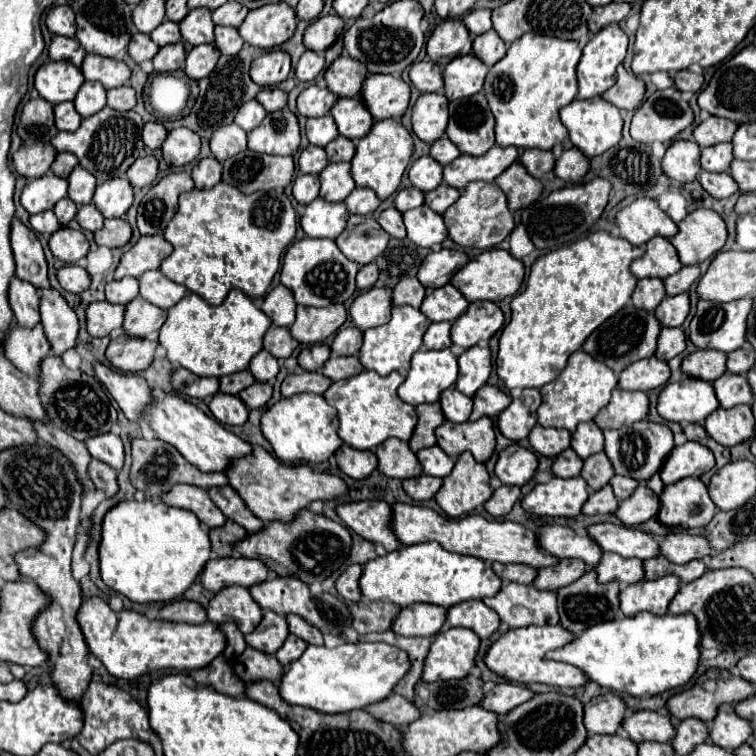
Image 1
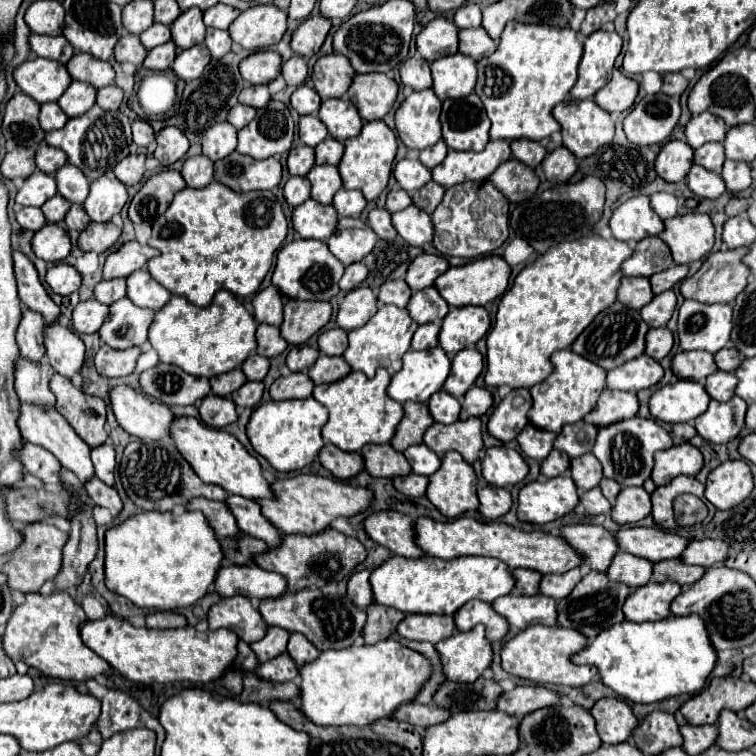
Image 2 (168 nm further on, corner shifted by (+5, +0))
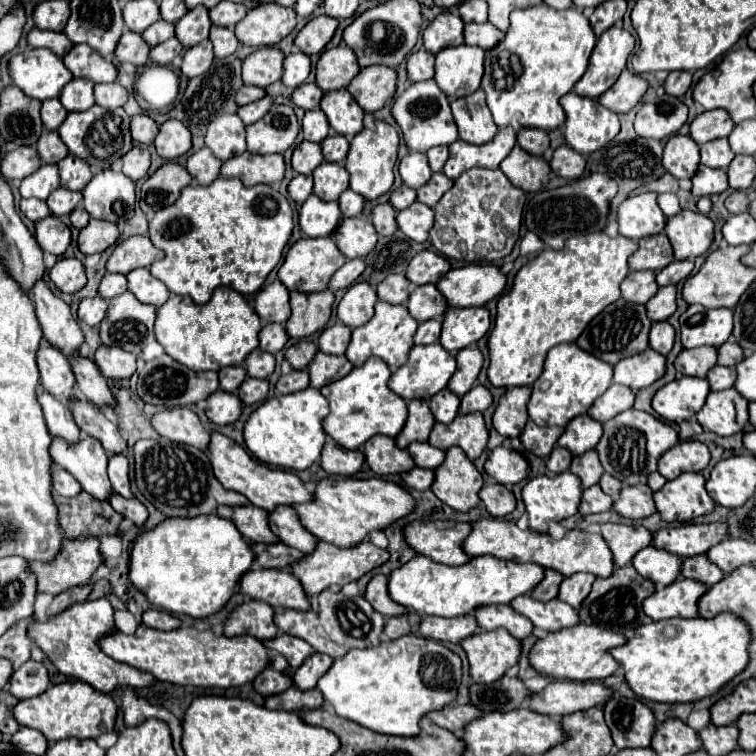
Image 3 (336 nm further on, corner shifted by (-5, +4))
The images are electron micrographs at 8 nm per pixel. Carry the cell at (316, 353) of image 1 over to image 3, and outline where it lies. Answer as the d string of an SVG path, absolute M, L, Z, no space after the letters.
M300 340L298 344L294 344L294 346L290 346L286 350L286 360L290 362L290 366L294 370L304 370L312 362L312 358L314 358L316 352L318 352L316 344L306 342L306 340Z

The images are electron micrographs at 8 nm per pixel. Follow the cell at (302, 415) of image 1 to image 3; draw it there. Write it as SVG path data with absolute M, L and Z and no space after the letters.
M316 388L268 398L250 414L244 424L246 448L266 466L284 470L306 470L320 458L326 440L322 420L328 416L328 412L328 402Z

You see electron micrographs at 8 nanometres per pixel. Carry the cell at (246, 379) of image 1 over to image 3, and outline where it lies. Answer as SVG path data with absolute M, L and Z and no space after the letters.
M242 366L220 368L218 378L220 378L220 388L224 392L236 392L240 388L240 384L244 382L244 378L246 378L246 370Z

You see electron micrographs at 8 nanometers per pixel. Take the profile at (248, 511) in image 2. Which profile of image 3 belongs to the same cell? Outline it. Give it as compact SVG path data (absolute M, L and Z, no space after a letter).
M278 506L276 512L270 514L270 528L280 538L280 542L298 548L304 554L314 552L314 544L318 544L318 538L300 524L296 510L290 506Z

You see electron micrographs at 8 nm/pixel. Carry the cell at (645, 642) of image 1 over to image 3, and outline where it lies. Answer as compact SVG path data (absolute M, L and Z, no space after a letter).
M734 614L716 618L670 618L636 628L628 644L612 648L614 660L626 668L626 680L636 696L652 702L696 702L720 692L750 660L750 626Z

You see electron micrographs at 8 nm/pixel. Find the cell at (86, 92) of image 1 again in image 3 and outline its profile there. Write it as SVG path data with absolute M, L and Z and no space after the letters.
M74 78L70 80L62 92L60 92L60 102L68 112L80 112L80 110L88 110L90 106L94 106L94 82L86 80L86 78Z

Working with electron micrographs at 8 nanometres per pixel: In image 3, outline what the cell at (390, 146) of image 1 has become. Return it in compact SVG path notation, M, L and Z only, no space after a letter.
M376 120L374 130L362 130L350 142L350 152L346 156L344 168L350 172L350 188L362 194L366 200L376 200L388 192L394 184L394 164L398 158L398 132L394 126Z

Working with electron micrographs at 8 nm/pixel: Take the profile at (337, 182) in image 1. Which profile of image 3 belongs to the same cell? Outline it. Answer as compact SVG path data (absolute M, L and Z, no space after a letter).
M322 162L312 172L314 176L314 194L320 200L338 200L340 194L348 188L348 170L342 164Z

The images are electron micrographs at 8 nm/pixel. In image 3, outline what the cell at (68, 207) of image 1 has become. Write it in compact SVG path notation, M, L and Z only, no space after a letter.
M56 188L46 200L46 204L48 204L48 208L54 216L70 214L80 202L82 202L82 194L80 192L70 192L66 188Z

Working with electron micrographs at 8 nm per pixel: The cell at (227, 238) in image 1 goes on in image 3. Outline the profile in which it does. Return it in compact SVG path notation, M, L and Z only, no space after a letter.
M216 178L210 186L186 186L180 198L154 214L148 236L164 252L164 260L150 266L150 272L162 280L172 294L190 296L196 304L206 304L218 286L234 288L240 294L254 294L262 288L266 276L282 258L282 250L292 236L294 220L288 200L270 186L244 186L238 178Z

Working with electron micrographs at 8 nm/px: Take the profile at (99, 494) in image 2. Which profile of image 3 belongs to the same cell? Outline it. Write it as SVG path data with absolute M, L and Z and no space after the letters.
M114 494L114 496L110 496L110 506L112 506L118 514L122 514L124 518L132 520L136 526L142 526L142 524L146 522L146 518L148 518L146 506L144 506L140 500L136 500L136 498L128 500L128 498L122 498L122 496Z

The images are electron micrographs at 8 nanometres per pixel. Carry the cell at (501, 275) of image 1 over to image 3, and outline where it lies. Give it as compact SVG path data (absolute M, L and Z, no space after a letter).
M468 264L450 270L436 282L436 288L446 298L448 306L484 306L488 300L502 294L506 276L494 264Z

